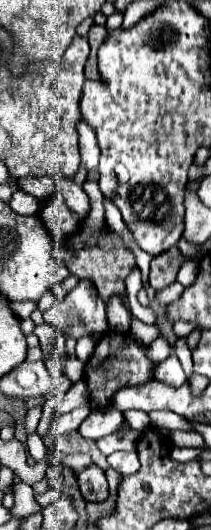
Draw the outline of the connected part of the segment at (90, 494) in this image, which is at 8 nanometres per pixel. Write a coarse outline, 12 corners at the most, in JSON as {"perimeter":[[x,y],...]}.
{"perimeter":[[92,464],[76,478],[86,502],[104,502],[108,482]]}

